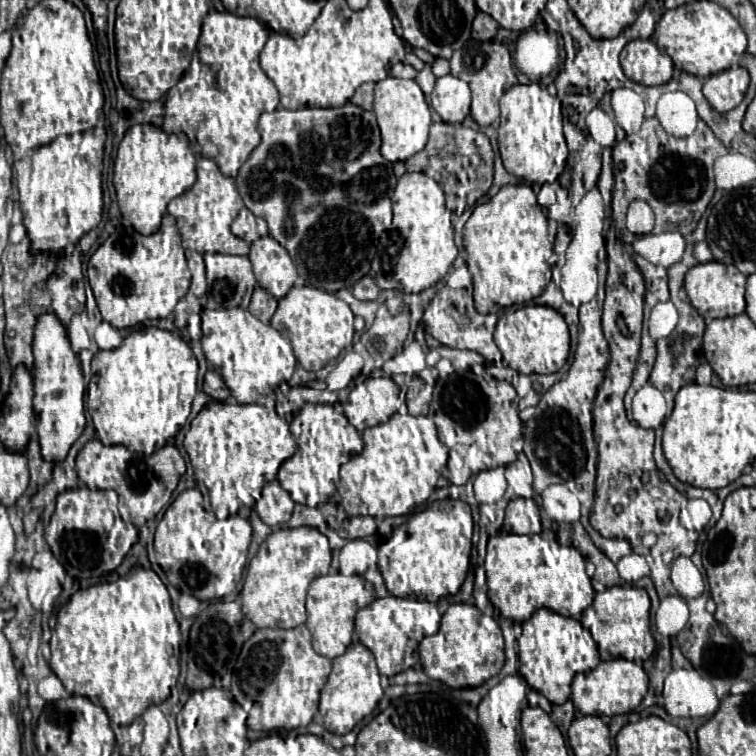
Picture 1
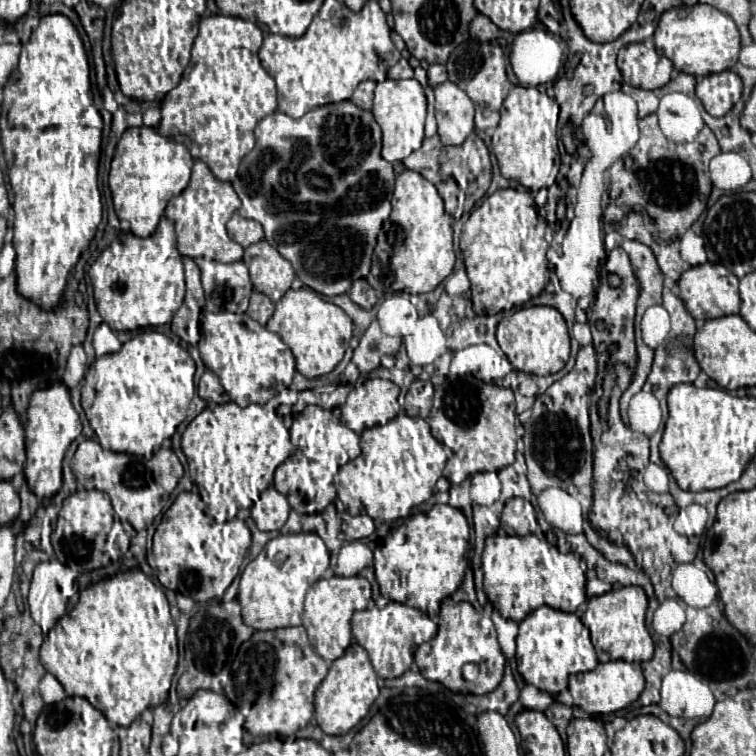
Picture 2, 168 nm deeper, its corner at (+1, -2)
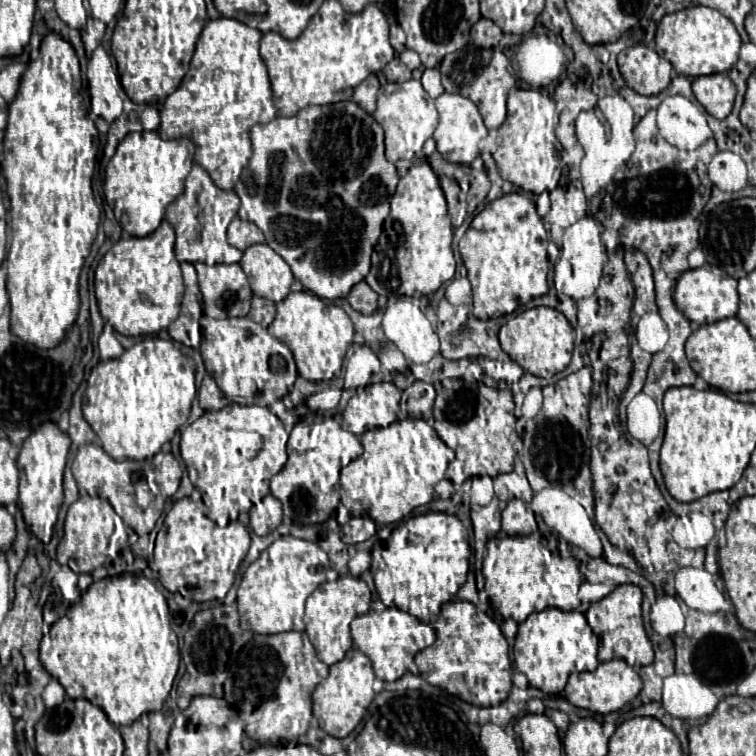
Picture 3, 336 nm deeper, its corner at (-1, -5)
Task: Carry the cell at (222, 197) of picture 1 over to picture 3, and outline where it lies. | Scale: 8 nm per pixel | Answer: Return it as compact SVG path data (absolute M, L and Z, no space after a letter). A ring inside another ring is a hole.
M194 164L186 178L186 190L166 208L166 220L176 230L176 258L180 262L204 262L204 264L234 264L240 262L242 252L228 244L226 228L238 214L240 198L236 192L226 192L218 188L208 172Z

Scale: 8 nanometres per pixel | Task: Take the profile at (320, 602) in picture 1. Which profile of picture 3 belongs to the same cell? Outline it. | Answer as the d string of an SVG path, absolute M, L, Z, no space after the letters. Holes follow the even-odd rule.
M342 576L336 582L324 582L320 584L306 600L306 634L310 642L316 648L318 658L332 666L344 658L344 654L352 646L352 636L350 636L350 622L366 614L370 608L370 588L362 578L352 578L352 576Z

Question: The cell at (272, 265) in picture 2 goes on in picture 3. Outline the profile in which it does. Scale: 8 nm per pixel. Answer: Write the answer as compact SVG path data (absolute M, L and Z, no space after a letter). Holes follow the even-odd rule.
M254 244L246 248L240 266L256 296L262 296L274 304L288 296L294 282L292 270L268 244Z

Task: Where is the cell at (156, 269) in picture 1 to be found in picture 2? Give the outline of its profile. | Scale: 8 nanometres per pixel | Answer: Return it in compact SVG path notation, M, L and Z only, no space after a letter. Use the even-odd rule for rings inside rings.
M160 219L156 233L142 239L134 233L120 233L88 271L94 299L102 321L114 331L132 331L170 323L184 301L184 267L176 249L174 223Z

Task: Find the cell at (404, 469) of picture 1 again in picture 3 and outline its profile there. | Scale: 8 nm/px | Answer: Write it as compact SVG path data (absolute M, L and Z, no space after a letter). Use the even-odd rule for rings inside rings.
M398 420L390 424L388 428L368 430L360 436L364 454L356 460L352 460L344 470L340 472L340 501L350 510L352 516L370 514L376 524L394 524L406 518L414 508L428 504L434 498L434 486L444 478L448 462L455 459L452 452L434 432L430 424L424 420Z

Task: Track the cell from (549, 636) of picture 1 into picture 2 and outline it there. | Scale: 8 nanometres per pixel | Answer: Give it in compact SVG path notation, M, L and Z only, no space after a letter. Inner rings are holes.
M546 605L520 621L520 633L516 637L516 661L524 681L542 691L548 691L550 695L564 691L572 673L592 671L598 665L590 633L582 625L580 617L576 613L564 613Z

